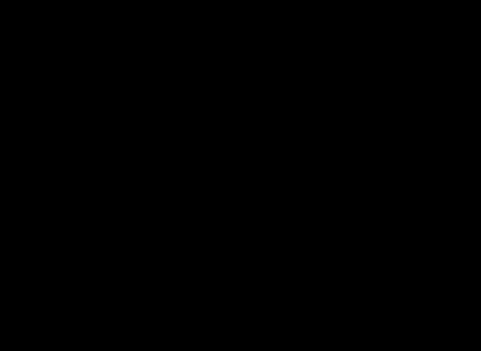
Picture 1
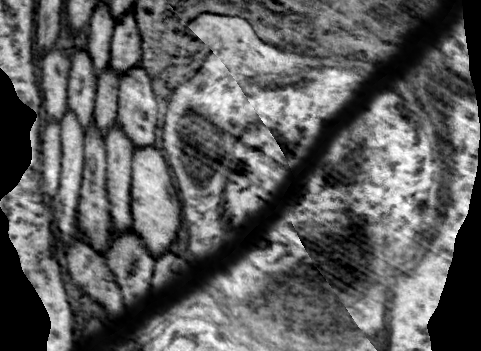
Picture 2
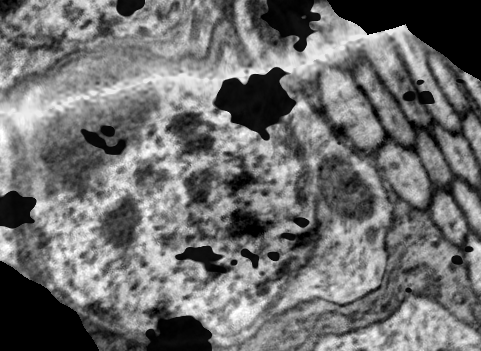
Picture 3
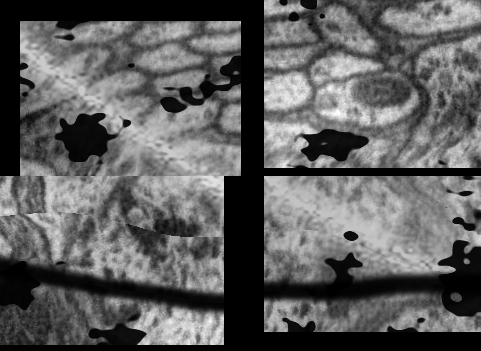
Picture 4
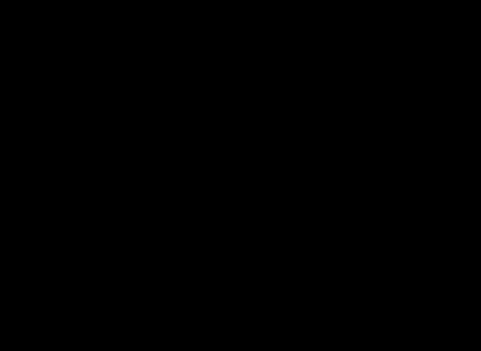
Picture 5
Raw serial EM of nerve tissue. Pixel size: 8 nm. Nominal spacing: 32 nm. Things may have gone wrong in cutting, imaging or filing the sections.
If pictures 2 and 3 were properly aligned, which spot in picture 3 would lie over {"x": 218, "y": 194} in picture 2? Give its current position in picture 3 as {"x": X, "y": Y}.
{"x": 306, "y": 159}

